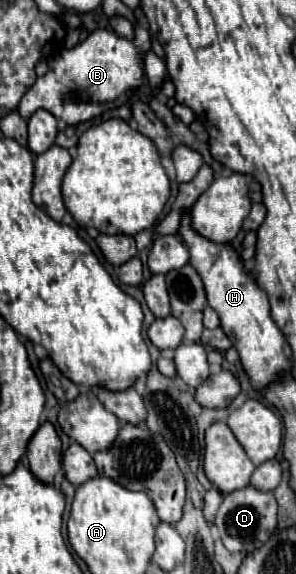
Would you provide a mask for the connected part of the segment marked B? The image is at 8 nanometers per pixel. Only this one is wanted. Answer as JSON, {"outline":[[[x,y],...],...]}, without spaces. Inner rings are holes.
{"outline":[[[133,23],[133,27],[133,41],[119,37],[113,31],[97,29],[77,47],[57,53],[57,61],[55,55],[49,57],[47,61],[53,61],[49,65],[49,71],[39,77],[23,95],[17,109],[19,115],[27,119],[37,109],[47,109],[57,119],[63,119],[69,125],[77,125],[127,103],[131,97],[131,89],[143,83],[143,53],[151,47],[149,31],[137,23]]]}

